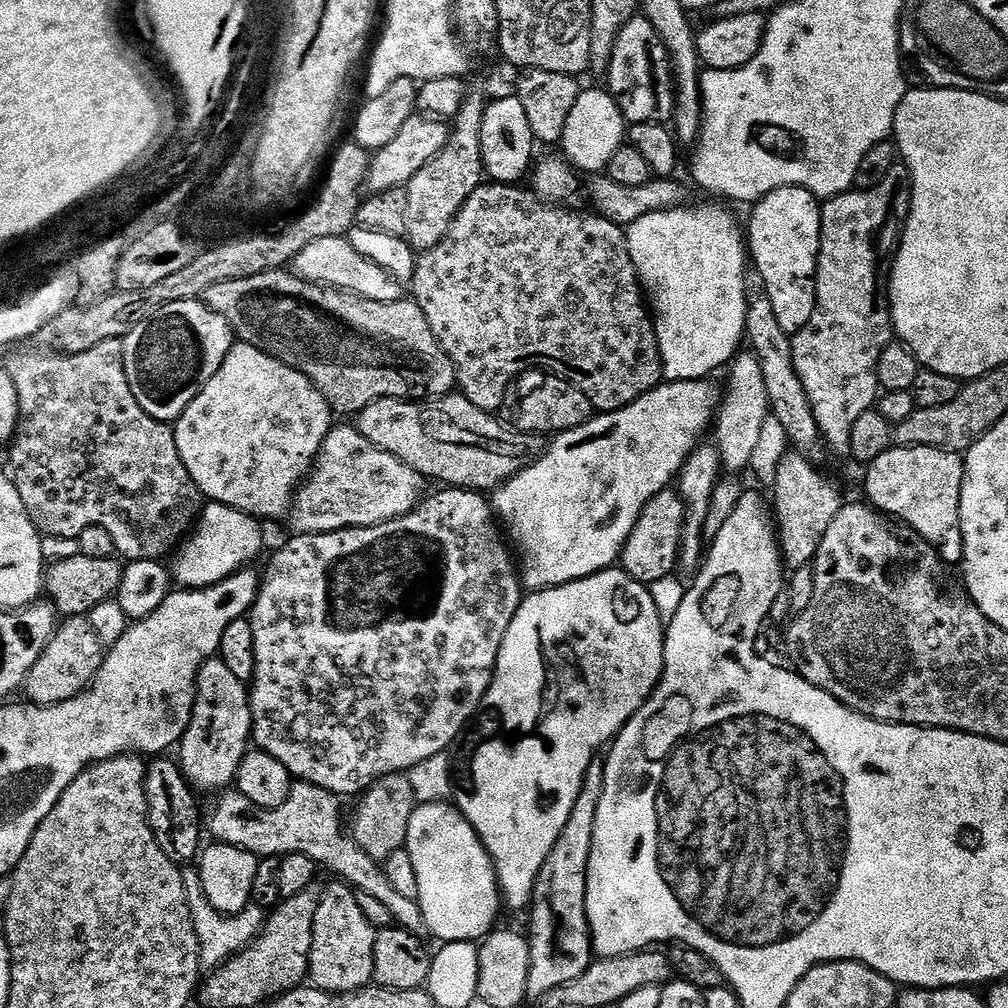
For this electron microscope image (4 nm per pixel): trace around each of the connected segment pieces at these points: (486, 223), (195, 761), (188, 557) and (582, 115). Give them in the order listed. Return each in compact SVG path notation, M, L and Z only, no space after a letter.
M485 182L474 190L474 194L470 194L470 198L466 198L462 210L458 212L442 240L430 250L419 253L414 278L410 282L411 299L426 314L430 330L434 330L442 350L446 350L446 354L454 362L459 391L470 402L474 402L478 410L499 413L504 407L504 395L510 382L514 382L525 371L524 364L533 364L536 368L545 368L545 373L560 376L578 386L578 390L582 390L582 394L590 398L597 413L617 412L642 398L642 394L656 388L664 380L664 363L656 337L656 322L640 287L634 262L630 258L627 231L599 214L571 216L570 213L563 212L563 207L547 203L527 187L520 187L524 186Z
M218 658L207 660L196 679L196 701L190 726L178 745L178 763L193 789L205 788L216 793L227 789L235 781L242 758L250 750L251 740L252 698L249 685L239 680L227 668L226 662Z
M205 507L198 517L200 532L193 531L190 538L185 539L182 546L177 547L174 552L174 580L184 590L205 588L217 580L225 580L232 573L239 572L242 566L253 563L251 560L259 554L260 547L264 544L264 532L259 528L261 525L257 517L245 516L236 508L208 507Z
M585 87L578 102L574 102L574 110L570 110L570 118L566 118L563 155L573 168L584 174L603 173L610 158L614 158L614 150L618 150L626 140L626 121L618 110L618 102L611 92L600 88Z

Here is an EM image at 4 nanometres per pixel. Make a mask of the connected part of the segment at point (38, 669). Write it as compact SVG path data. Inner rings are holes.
M67 617L67 619L57 627L56 632L52 635L50 642L46 646L46 650L42 650L38 662L34 662L30 674L24 679L23 691L25 693L28 692L27 699L33 704L61 704L62 702L66 702L70 698L74 698L88 689L88 685L92 683L92 679L98 674L105 655L106 645L95 632L89 617Z

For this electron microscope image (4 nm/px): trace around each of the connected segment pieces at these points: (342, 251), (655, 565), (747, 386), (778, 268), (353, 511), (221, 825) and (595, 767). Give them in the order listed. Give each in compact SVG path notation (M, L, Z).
M347 236L318 238L318 242L310 242L310 246L306 246L306 250L296 256L294 271L311 284L338 288L341 292L352 292L355 296L370 298L374 302L394 302L401 299L406 292L401 281L382 270L382 266L370 262L370 258L364 258L348 241Z
M665 490L654 494L640 512L638 522L624 543L622 568L639 584L651 585L658 578L666 578L677 571L680 563L680 539L684 537L686 505L679 491Z
M744 350L733 359L730 365L732 373L728 376L728 392L723 393L722 407L718 417L714 422L714 433L716 432L716 441L714 447L720 453L720 462L723 471L728 474L740 474L742 470L751 469L754 450L758 447L758 442L762 439L762 425L770 414L768 407L768 395L766 394L766 378L762 378L762 366L760 359L756 357L755 352Z
M776 188L751 205L752 217L746 220L746 236L750 241L750 260L754 272L760 275L759 283L764 293L770 298L770 306L774 306L774 314L782 330L795 334L810 322L810 314L816 309L816 267L820 253L820 235L822 234L822 218L820 217L821 201L805 188Z
M337 423L322 442L312 471L292 497L286 523L296 534L378 526L413 512L425 499L424 484L425 476L406 466L402 458L394 458L384 448L374 446L370 438L362 438L351 423Z
M296 782L293 783L286 802L277 808L258 806L238 790L225 791L220 798L212 817L209 820L207 817L206 820L206 828L207 831L208 828L212 831L213 841L242 848L256 858L306 854L321 869L329 868L336 875L333 877L339 878L349 888L378 898L393 914L399 927L415 936L425 935L419 900L398 894L378 861L370 858L370 854L362 851L351 835L346 834L346 820L340 817L341 801L333 792L327 792L313 784Z
M597 758L586 770L586 778L582 782L582 790L578 794L578 802L574 802L574 810L570 810L570 819L562 826L562 834L558 842L554 842L554 850L550 850L550 858L542 862L542 870L536 879L532 891L532 929L527 929L526 935L530 946L530 982L528 994L532 998L542 998L552 990L566 986L566 982L574 982L592 965L594 949L592 946L592 931L588 925L588 863L592 857L594 842L594 822L598 818L598 802L602 802L602 786L604 785L604 760Z

